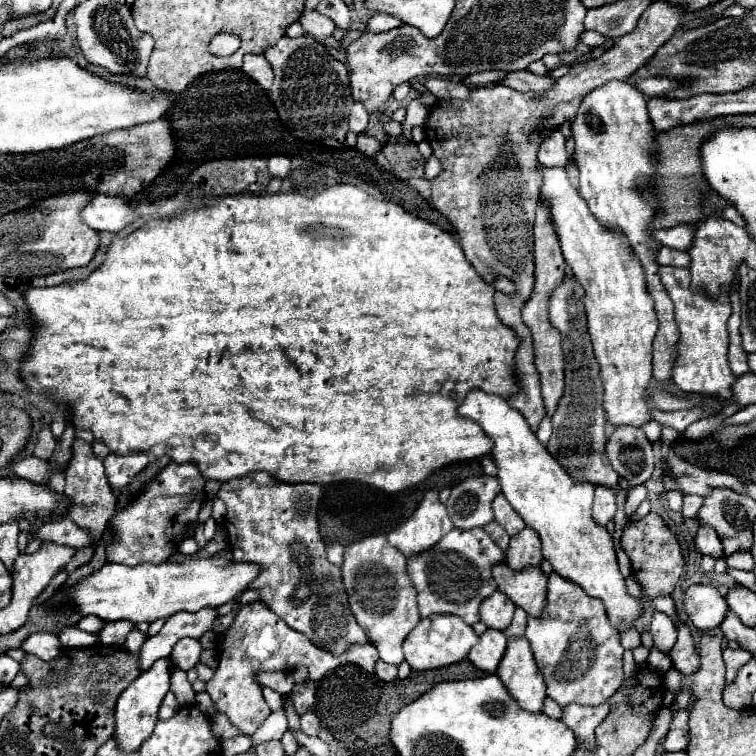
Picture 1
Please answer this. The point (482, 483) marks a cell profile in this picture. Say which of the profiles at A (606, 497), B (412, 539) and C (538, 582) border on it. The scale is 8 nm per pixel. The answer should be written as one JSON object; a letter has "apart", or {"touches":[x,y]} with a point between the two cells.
{"A":"apart","B":{"touches":[449,516]},"C":"apart"}

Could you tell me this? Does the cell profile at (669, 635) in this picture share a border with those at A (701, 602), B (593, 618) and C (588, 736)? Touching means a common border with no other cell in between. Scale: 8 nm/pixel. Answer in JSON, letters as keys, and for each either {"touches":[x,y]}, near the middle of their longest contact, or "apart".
{"A":"apart","B":"apart","C":"apart"}

